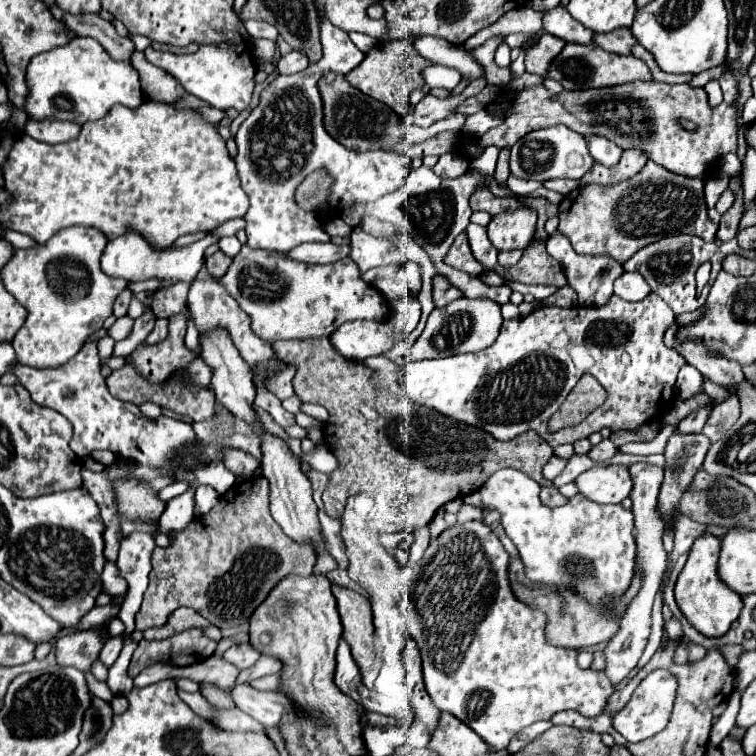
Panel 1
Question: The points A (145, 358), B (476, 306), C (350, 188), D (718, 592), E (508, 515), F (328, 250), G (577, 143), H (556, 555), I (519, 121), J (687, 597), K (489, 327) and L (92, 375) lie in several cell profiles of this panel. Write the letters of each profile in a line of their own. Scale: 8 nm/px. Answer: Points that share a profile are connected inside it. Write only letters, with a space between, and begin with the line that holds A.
A
B K
C
D J
E H
F
G
I
L

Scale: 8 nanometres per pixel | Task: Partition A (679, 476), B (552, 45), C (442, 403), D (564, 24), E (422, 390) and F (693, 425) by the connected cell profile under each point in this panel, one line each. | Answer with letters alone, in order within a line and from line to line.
A
B
C E
D
F

